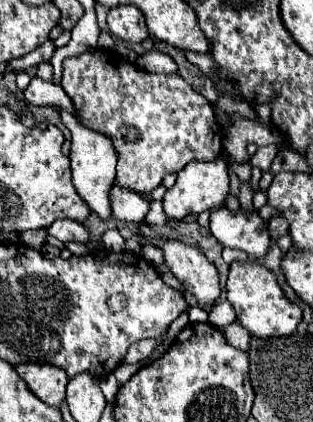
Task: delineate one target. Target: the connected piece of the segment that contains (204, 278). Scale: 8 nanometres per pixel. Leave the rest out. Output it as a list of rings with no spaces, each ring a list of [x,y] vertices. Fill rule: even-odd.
[[[175,238],[161,242],[159,248],[163,250],[165,266],[199,304],[213,304],[219,298],[219,274],[199,248]]]

